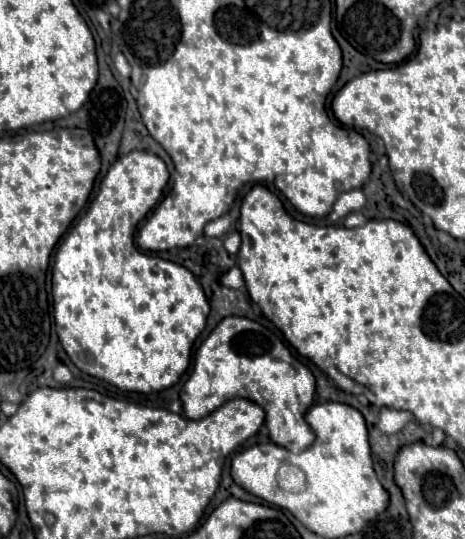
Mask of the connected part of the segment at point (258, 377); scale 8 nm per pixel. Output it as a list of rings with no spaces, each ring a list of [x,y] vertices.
[[[241,316],[221,320],[201,344],[195,354],[193,372],[181,390],[181,402],[185,416],[199,420],[217,410],[223,400],[235,396],[249,398],[265,408],[265,424],[275,444],[289,452],[303,452],[313,444],[315,434],[305,422],[305,412],[315,396],[313,372],[291,354],[289,346],[277,332]]]

